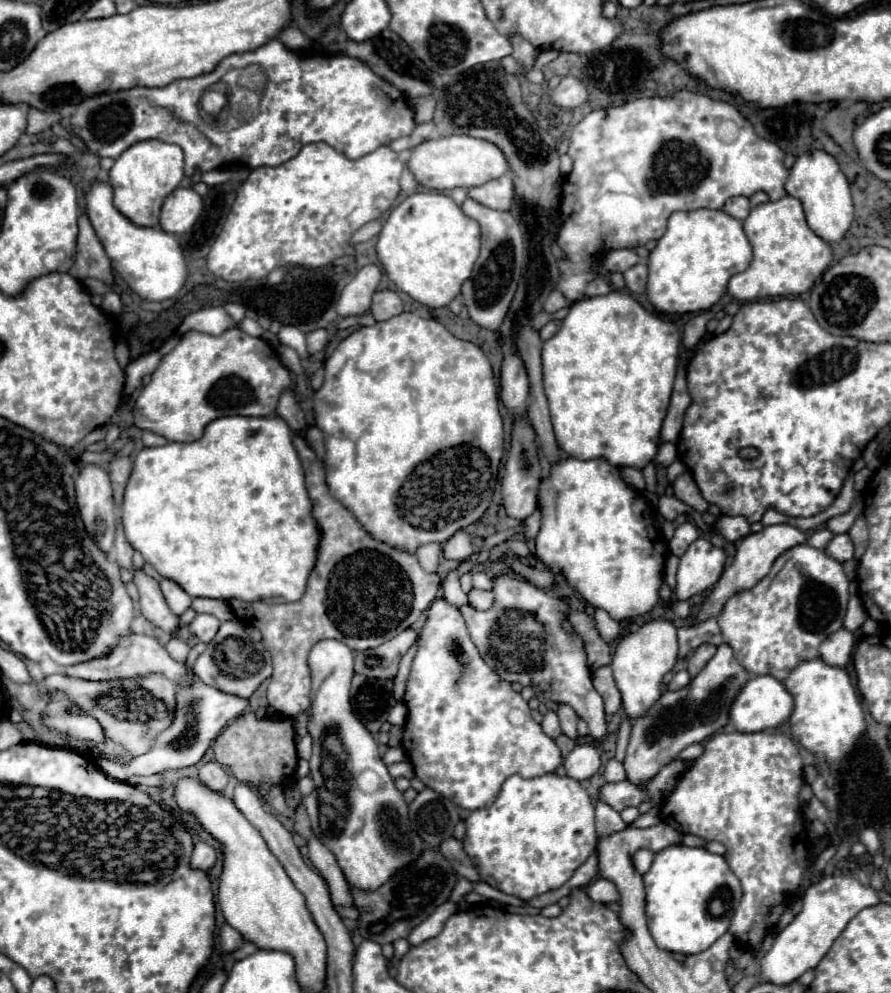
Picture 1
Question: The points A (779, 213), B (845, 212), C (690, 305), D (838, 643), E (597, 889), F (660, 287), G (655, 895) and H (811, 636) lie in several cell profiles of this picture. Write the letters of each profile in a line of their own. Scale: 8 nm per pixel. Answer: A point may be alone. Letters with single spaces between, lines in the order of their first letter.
A
B
C F
D
E
G
H

